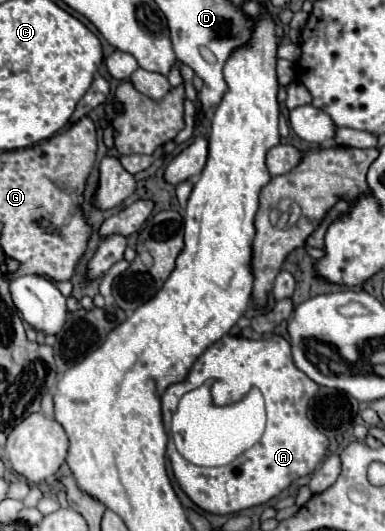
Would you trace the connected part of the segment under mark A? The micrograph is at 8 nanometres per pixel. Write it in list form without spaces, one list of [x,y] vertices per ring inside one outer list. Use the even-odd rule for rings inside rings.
[[[223,335],[193,363],[185,381],[169,385],[163,393],[163,423],[171,423],[171,415],[177,409],[177,399],[181,399],[185,391],[201,387],[207,379],[217,379],[215,403],[227,403],[229,399],[237,399],[245,391],[249,391],[249,387],[259,387],[265,397],[265,407],[269,415],[265,435],[251,451],[241,457],[241,461],[237,459],[229,467],[197,467],[183,459],[173,445],[167,447],[167,455],[171,459],[177,483],[187,493],[187,497],[204,512],[231,515],[261,505],[287,489],[293,479],[313,473],[315,467],[321,463],[321,457],[327,453],[329,439],[319,433],[307,417],[309,404],[319,391],[319,385],[313,383],[303,371],[299,371],[291,357],[293,355],[289,341],[281,335],[259,341],[237,335]]]

